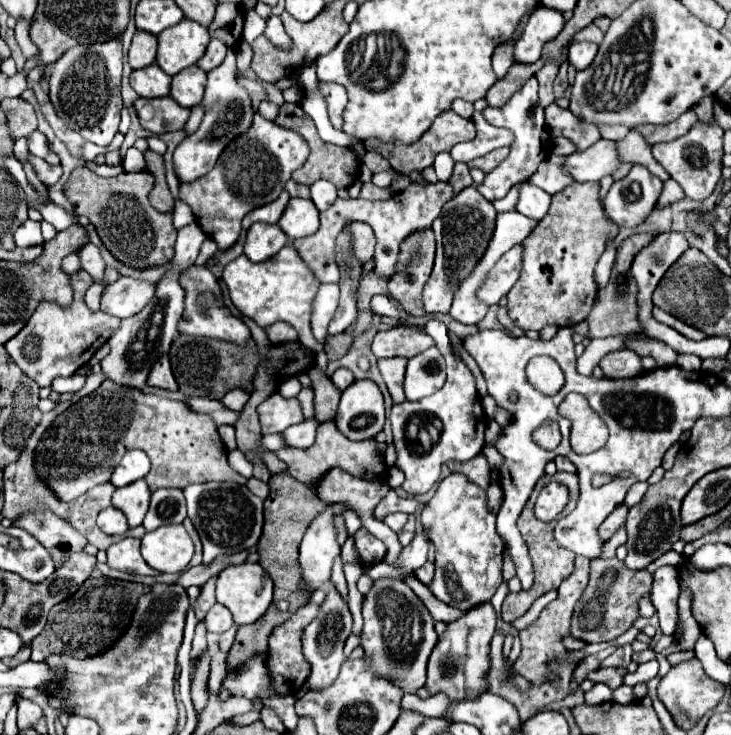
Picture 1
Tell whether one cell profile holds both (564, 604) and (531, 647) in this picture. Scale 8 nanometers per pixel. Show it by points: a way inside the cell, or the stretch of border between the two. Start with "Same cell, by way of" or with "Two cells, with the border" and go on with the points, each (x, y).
Same cell, by way of (546, 625)

